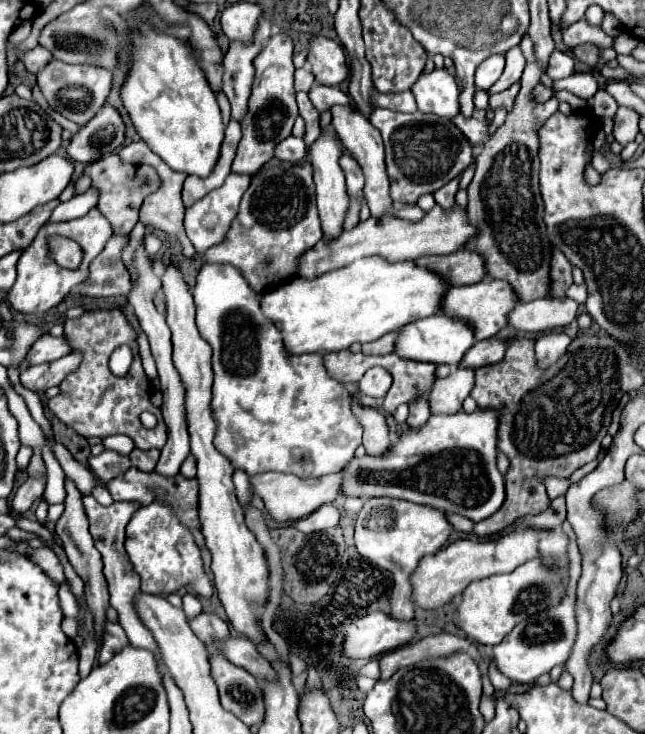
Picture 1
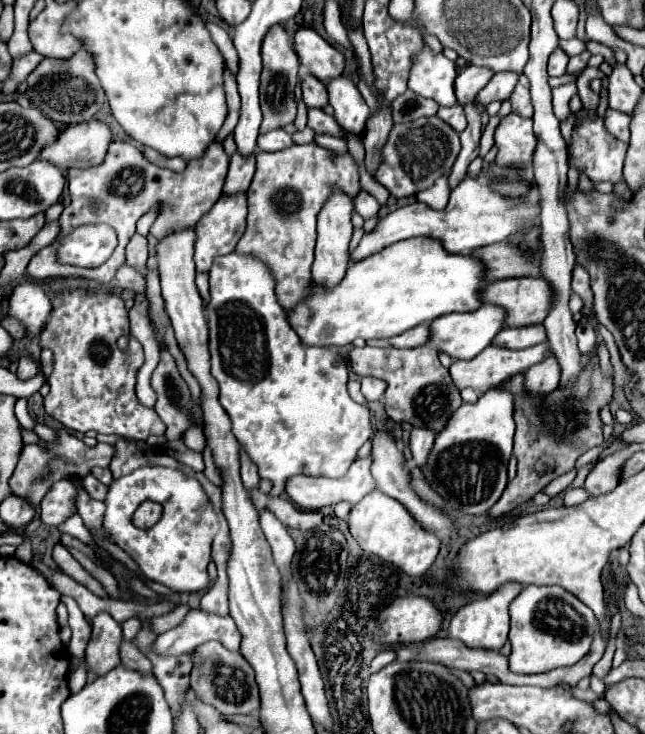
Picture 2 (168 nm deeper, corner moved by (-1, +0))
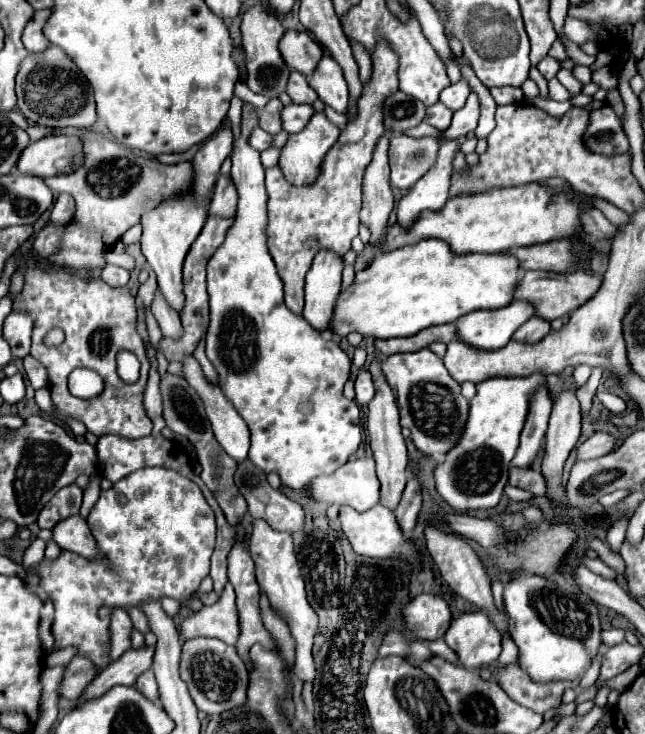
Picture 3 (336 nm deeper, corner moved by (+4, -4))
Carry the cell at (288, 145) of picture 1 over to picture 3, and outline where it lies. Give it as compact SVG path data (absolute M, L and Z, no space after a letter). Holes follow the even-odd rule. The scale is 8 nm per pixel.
M254 127L254 129L252 129L252 135L248 137L248 143L250 143L256 151L264 151L264 149L270 147L272 137L270 137L266 131L262 131L260 127Z

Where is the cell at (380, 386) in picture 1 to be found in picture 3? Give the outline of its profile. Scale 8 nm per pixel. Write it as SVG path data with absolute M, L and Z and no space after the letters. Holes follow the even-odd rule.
M362 369L356 377L356 403L360 405L368 405L370 399L374 397L374 385L372 385L372 377L366 369Z

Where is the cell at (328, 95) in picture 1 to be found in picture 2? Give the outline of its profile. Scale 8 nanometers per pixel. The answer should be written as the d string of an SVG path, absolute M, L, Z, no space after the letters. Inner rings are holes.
M305 75L303 77L303 99L307 103L307 107L317 107L323 109L329 103L329 93L327 93L327 85L319 79L315 79L313 75Z

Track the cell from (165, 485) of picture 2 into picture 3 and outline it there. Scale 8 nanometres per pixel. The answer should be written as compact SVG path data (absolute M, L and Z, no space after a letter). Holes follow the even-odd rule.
M144 467L142 471L136 471L124 479L120 479L112 489L108 491L102 491L100 493L100 499L96 501L96 505L92 507L90 515L88 515L88 527L92 527L92 535L96 539L96 547L98 551L104 555L104 561L90 561L90 559L84 559L82 555L76 555L72 551L62 551L56 559L42 559L40 563L36 565L30 565L26 569L28 575L38 575L40 579L40 587L48 593L50 601L54 603L54 621L52 621L52 635L54 635L54 645L58 649L64 649L68 645L76 647L78 655L90 659L98 671L102 671L102 667L108 667L108 663L112 661L110 659L110 617L112 613L108 613L108 609L130 609L130 607L140 607L142 603L146 601L160 601L162 597L170 597L170 599L176 599L176 601L184 601L188 599L194 591L198 591L202 579L208 575L208 569L210 569L210 557L212 557L212 551L214 551L214 539L216 539L216 521L214 521L214 513L210 511L210 505L206 503L200 487L196 483L192 483L190 479L186 479L184 475L172 471L172 469L164 469L164 467Z

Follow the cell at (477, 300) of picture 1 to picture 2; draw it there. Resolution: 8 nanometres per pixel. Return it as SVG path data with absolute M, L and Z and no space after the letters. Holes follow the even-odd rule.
M513 277L487 283L479 299L505 309L505 327L529 327L547 317L551 291L541 277Z

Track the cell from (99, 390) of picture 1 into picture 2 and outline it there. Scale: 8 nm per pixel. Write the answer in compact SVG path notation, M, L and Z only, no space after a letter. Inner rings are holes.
M73 291L53 297L53 305L55 307L51 311L49 323L43 329L39 341L43 347L49 347L53 351L53 373L49 375L47 381L51 385L51 391L45 397L45 411L53 419L57 419L63 427L79 433L97 431L97 433L119 435L119 431L133 431L129 435L119 435L119 437L137 439L137 441L145 441L151 435L163 435L165 423L159 419L155 409L143 407L135 395L135 373L143 365L143 347L135 339L129 341L129 349L125 351L117 347L117 339L121 335L129 335L129 317L123 299L111 293L83 295L81 291Z

